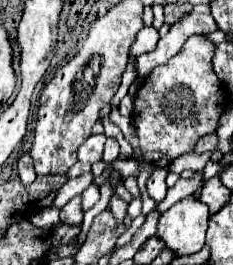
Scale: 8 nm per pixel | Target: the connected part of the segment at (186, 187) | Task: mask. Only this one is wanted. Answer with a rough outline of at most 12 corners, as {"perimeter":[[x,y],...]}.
{"perimeter":[[202,171],[190,179],[178,179],[168,189],[166,199],[158,205],[164,213],[182,197],[196,193],[202,187]]}

